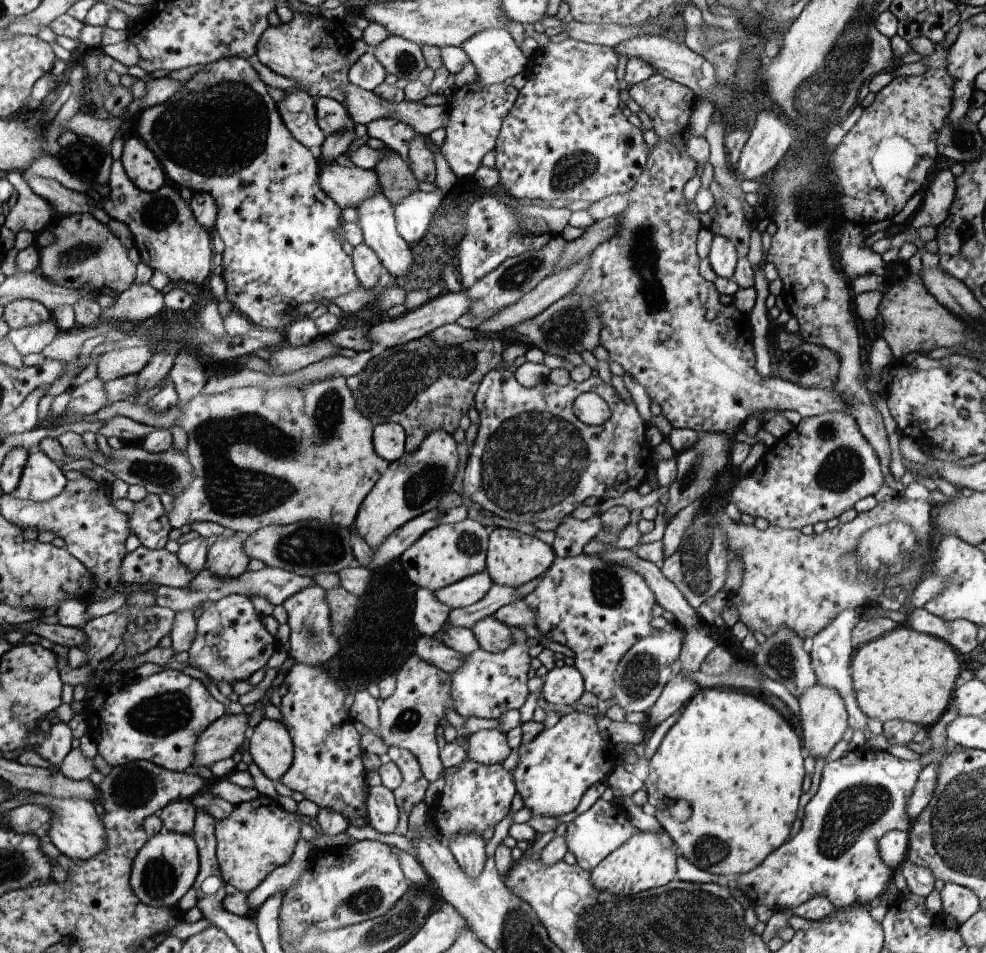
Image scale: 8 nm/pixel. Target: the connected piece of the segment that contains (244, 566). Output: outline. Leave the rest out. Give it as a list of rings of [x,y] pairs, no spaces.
[[[227,531],[218,536],[218,540],[212,544],[207,553],[207,560],[210,560],[208,569],[218,577],[237,578],[248,570],[248,564],[251,561],[244,551],[243,535],[236,532]]]

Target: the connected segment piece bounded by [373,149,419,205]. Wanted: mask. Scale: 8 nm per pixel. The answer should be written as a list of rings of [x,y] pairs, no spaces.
[[[387,149],[373,170],[379,178],[380,192],[392,205],[418,190],[419,183],[410,166],[395,151]]]

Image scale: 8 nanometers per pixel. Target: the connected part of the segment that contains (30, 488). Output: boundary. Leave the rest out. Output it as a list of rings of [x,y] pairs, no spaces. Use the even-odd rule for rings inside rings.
[[[34,448],[20,478],[19,486],[13,493],[18,499],[45,502],[58,497],[67,486],[65,474],[38,448]]]

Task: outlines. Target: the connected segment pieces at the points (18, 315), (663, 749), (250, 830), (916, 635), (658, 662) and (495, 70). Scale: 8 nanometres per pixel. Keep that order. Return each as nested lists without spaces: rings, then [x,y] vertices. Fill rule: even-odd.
[[[31,299],[9,302],[4,307],[2,319],[10,330],[34,326],[38,322],[46,321],[52,314],[42,303]]]
[[[699,689],[695,697],[691,699],[684,708],[680,720],[668,730],[668,734],[664,736],[660,748],[652,760],[650,760],[648,778],[644,781],[645,792],[648,793],[648,802],[656,809],[654,815],[665,833],[672,838],[672,841],[682,851],[682,855],[695,868],[711,873],[712,875],[725,875],[728,878],[738,878],[743,873],[751,872],[758,866],[763,865],[767,858],[775,853],[780,846],[786,843],[790,838],[790,828],[796,820],[796,812],[800,808],[800,797],[802,790],[804,790],[804,760],[805,751],[802,747],[802,742],[798,738],[798,734],[794,732],[794,728],[768,704],[764,704],[762,700],[750,696],[750,694],[742,694],[742,692],[735,692],[731,689]],[[678,800],[684,800],[690,804],[692,814],[686,822],[678,822],[670,815],[670,806],[675,805]]]
[[[260,795],[254,801],[235,806],[227,818],[216,820],[213,826],[217,860],[226,884],[239,892],[251,893],[276,867],[291,861],[301,838],[301,822],[297,822],[297,815],[298,812],[287,812],[278,802]]]
[[[905,624],[874,641],[861,645],[851,661],[851,676],[858,707],[868,718],[886,723],[899,719],[931,728],[947,710],[955,695],[956,679],[960,677],[960,653],[943,639],[914,631]]]
[[[676,624],[657,634],[642,638],[628,650],[615,669],[614,702],[625,713],[646,712],[659,701],[672,679],[672,664],[678,662],[686,632]]]
[[[504,28],[482,30],[472,36],[461,48],[466,52],[469,61],[476,67],[478,80],[484,85],[504,83],[506,78],[512,78],[512,76],[516,76],[520,72],[525,72],[524,68],[526,68],[526,62],[528,62],[528,58],[520,52],[514,38],[510,36],[510,31]]]

